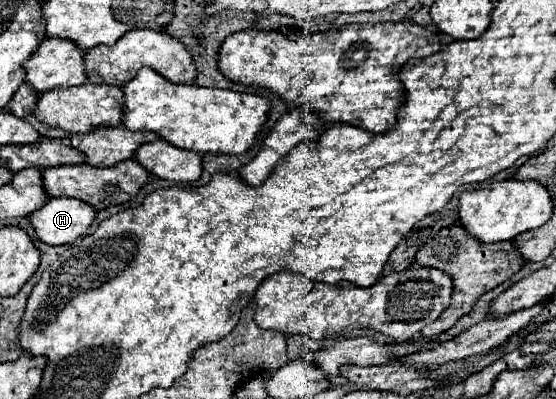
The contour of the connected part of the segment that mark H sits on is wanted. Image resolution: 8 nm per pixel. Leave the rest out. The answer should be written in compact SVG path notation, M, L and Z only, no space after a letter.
M50 199L44 207L32 213L32 227L38 239L48 245L66 245L82 237L92 221L96 219L96 209L88 203L78 203L80 199Z

